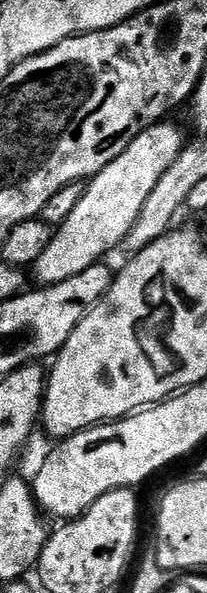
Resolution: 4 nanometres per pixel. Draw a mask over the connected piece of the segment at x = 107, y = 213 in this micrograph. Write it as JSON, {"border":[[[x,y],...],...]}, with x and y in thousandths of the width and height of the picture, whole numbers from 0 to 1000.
{"border":[[[812,209],[729,211],[551,275],[420,307],[396,342],[377,342],[338,369],[256,391],[242,417],[222,417],[203,437],[174,440],[164,459],[198,482],[300,477],[415,457],[415,450],[498,442],[556,413],[594,415],[609,396],[686,363],[686,349],[705,349],[705,336],[725,336],[725,322],[763,315],[763,302],[821,288],[899,250],[884,221]]]}

